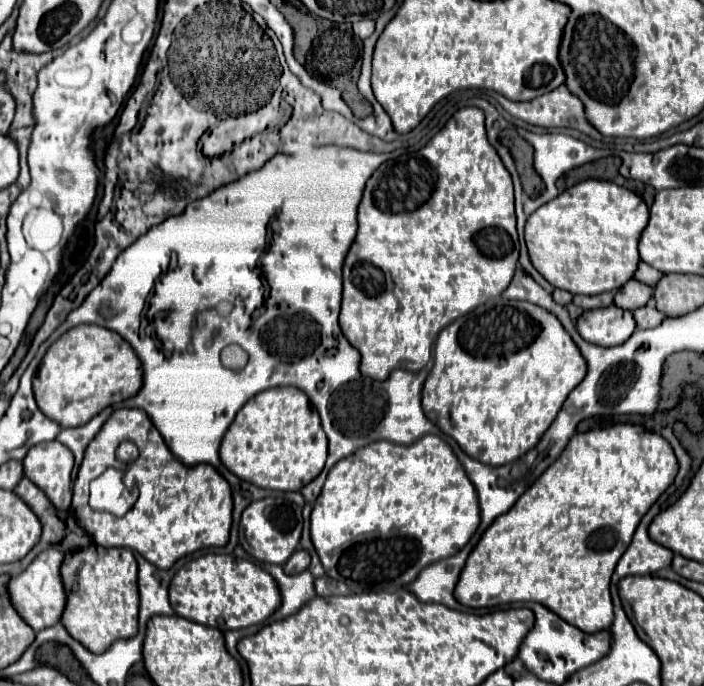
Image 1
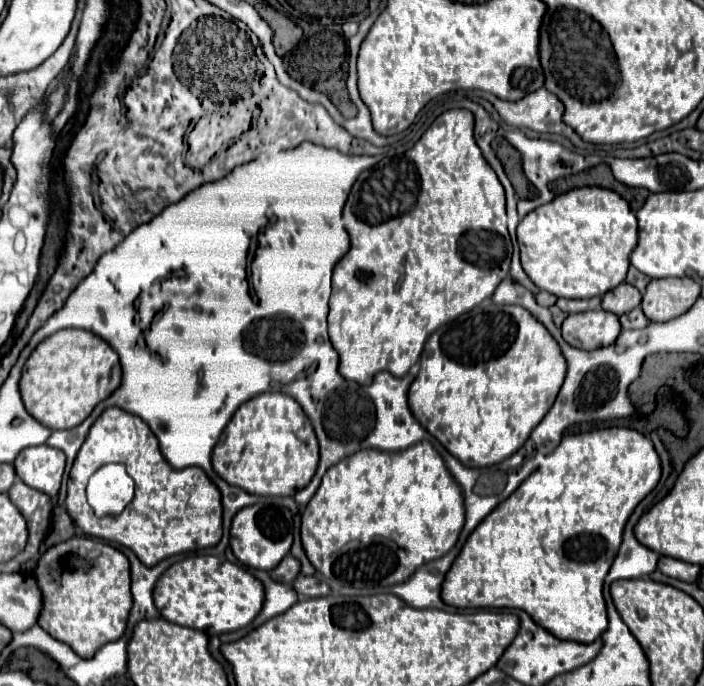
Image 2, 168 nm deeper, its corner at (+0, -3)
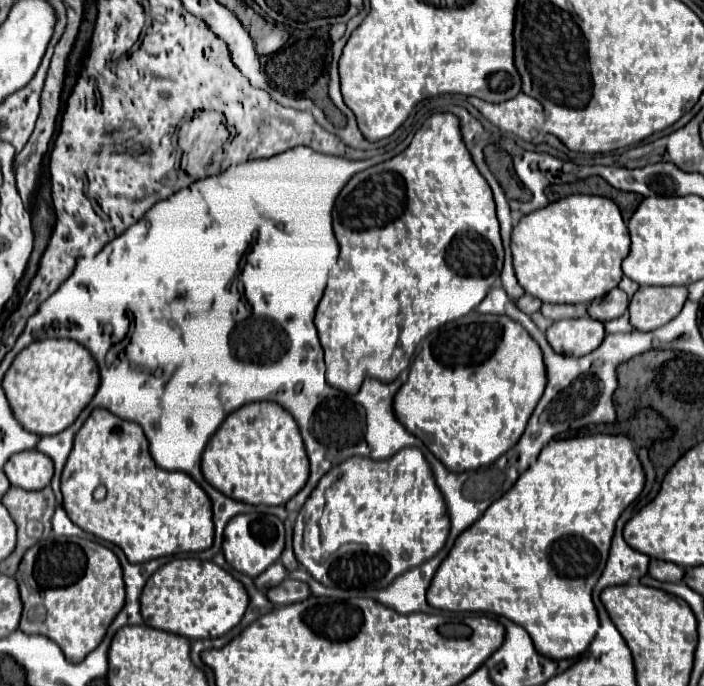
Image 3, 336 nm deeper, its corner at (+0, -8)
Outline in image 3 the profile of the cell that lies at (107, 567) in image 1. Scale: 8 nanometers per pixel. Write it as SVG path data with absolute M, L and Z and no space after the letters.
M49 535L47 541L33 545L33 549L25 553L15 579L19 583L23 599L23 617L19 629L25 633L49 637L73 663L81 663L103 641L109 625L125 607L125 583L117 555L111 549L89 539Z

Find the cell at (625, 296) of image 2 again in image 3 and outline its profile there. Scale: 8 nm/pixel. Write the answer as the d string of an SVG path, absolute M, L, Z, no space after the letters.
M613 289L609 291L605 297L601 299L595 299L591 305L589 305L589 317L597 319L597 321L611 321L611 319L617 319L621 317L629 307L629 297L625 291L621 289Z

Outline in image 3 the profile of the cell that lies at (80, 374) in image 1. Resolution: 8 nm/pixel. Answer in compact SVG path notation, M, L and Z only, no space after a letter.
M73 339L33 341L17 355L3 389L17 421L31 433L57 435L65 431L95 397L101 383L95 357Z

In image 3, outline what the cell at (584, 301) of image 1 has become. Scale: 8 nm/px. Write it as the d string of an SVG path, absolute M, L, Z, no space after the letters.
M545 303L541 307L541 313L553 321L565 319L565 317L575 317L575 307L573 305L553 305L553 303Z

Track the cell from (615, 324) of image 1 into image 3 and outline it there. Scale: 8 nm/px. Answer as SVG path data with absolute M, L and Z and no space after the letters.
M593 317L561 319L547 329L547 339L553 349L569 357L581 357L595 351L605 335L605 325Z

